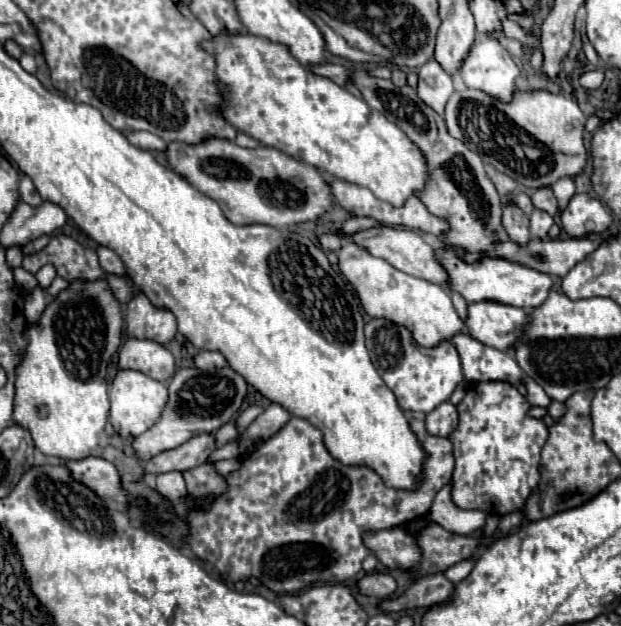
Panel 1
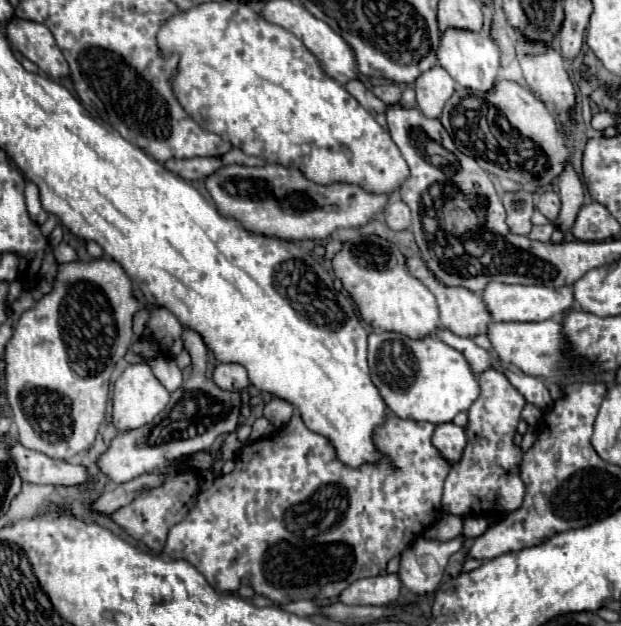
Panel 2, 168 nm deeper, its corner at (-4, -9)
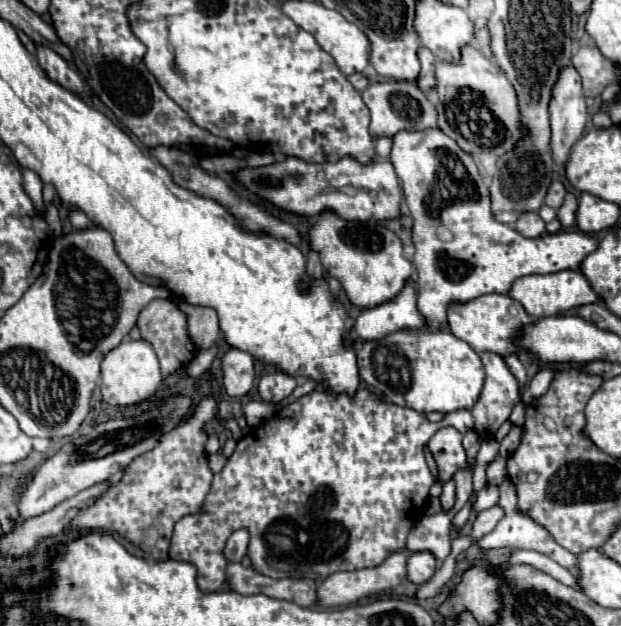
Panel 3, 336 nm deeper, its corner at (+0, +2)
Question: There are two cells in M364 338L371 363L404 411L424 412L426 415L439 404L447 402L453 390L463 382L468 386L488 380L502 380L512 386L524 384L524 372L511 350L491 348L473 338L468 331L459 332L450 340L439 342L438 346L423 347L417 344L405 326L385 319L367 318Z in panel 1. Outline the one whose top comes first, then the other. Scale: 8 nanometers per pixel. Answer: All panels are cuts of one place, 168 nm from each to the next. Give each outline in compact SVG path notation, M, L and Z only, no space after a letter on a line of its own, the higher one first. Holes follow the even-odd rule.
M370 318L364 323L364 338L371 363L393 392L401 410L426 415L447 402L457 385L465 382L459 353L450 340L443 340L438 346L423 347L417 344L405 326Z
M468 331L459 332L450 339L461 359L464 381L468 386L476 382L502 380L512 386L524 384L524 372L512 351L491 348L473 338Z

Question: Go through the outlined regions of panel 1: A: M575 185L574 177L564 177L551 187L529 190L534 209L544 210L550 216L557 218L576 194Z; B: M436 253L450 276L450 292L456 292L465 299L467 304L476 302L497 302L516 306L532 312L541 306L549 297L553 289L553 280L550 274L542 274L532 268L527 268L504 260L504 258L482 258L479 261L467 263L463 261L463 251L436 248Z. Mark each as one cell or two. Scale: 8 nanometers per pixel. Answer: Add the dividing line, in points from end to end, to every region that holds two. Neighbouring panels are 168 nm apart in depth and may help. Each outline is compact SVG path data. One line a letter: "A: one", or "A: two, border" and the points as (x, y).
A: two, border (551, 187), (557, 202), (558, 215)
B: one

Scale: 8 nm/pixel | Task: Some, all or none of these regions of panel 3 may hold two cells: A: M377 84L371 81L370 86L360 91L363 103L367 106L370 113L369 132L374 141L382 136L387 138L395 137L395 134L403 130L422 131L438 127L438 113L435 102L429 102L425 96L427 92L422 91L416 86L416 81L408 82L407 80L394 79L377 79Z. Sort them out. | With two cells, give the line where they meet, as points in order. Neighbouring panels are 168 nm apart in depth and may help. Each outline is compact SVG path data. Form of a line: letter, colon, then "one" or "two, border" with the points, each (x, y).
A: one

